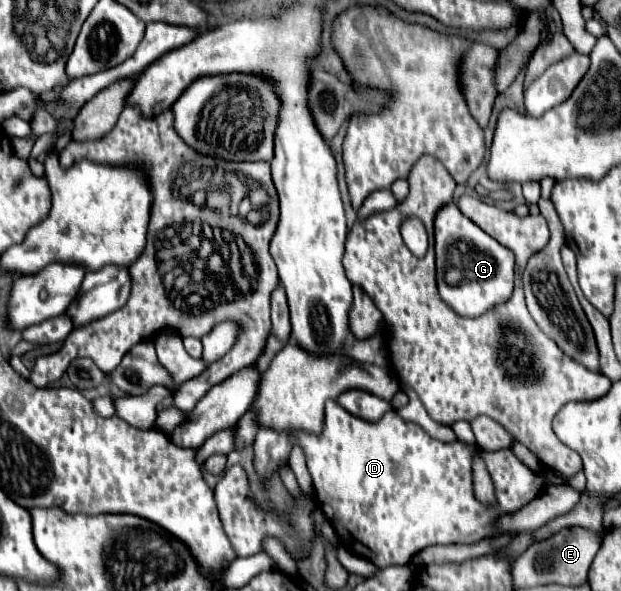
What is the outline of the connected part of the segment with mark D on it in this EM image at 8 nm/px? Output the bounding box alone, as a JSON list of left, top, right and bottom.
[295,401,545,569]

